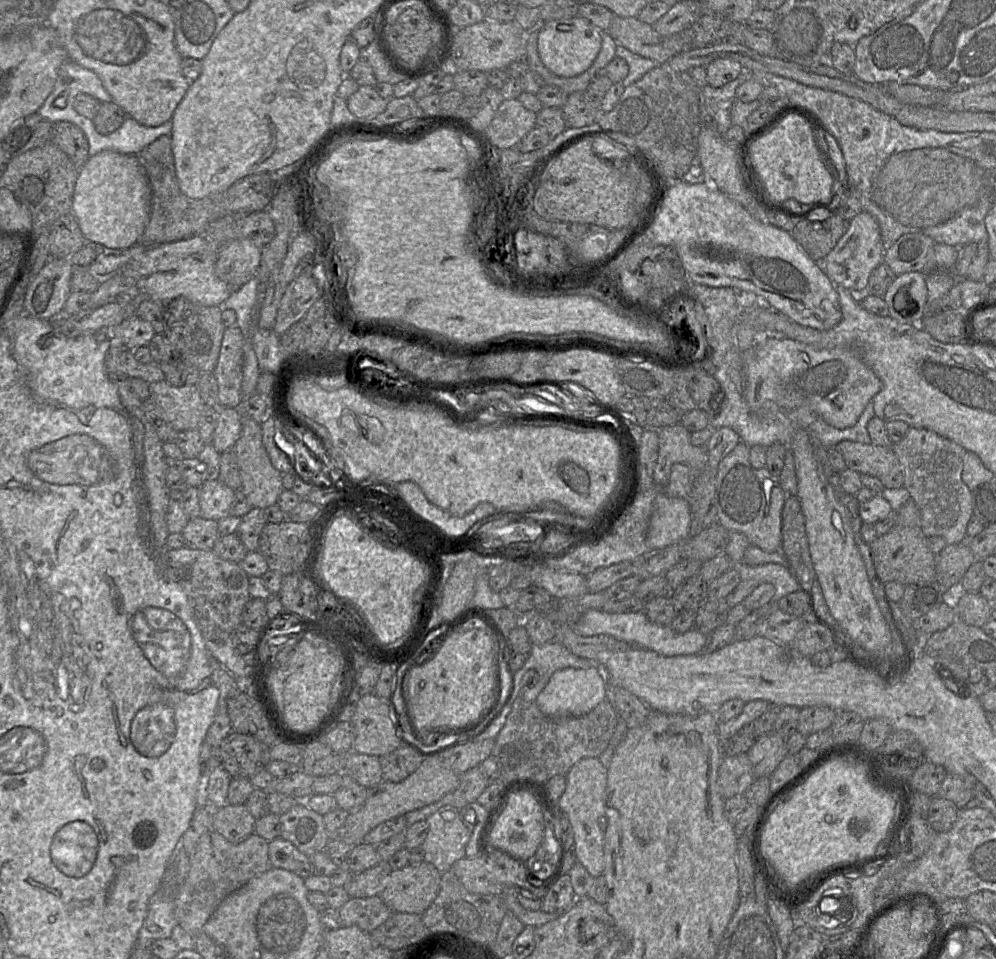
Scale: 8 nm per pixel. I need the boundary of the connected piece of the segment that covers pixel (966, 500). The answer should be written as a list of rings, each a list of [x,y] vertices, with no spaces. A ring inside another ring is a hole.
[[[910,427],[906,436],[892,446],[902,465],[903,486],[917,505],[921,519],[921,530],[926,537],[940,536],[947,545],[967,540],[967,524],[973,515],[971,490],[962,481],[964,455],[966,450],[957,443],[940,436],[932,430]]]

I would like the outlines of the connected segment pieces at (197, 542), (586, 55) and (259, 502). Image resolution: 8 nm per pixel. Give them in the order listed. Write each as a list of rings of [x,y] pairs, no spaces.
[[[201,517],[190,518],[182,531],[184,547],[198,550],[213,550],[220,537],[218,521]]]
[[[579,15],[541,22],[537,47],[541,61],[552,73],[562,77],[577,76],[586,71],[596,59],[601,48],[601,30]]]
[[[248,416],[243,417],[242,432],[233,450],[237,456],[241,478],[241,491],[253,508],[265,509],[277,502],[282,493],[282,473],[276,470],[262,441],[261,424]]]

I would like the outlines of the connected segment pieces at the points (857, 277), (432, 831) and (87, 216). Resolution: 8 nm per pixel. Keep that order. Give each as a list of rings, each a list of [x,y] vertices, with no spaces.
[[[861,211],[850,220],[845,233],[825,257],[825,274],[835,285],[866,292],[869,276],[883,262],[884,253],[878,222],[870,213]]]
[[[446,805],[427,819],[428,833],[422,843],[425,862],[444,873],[458,860],[466,857],[470,832],[460,818],[460,809]]]
[[[104,150],[89,157],[78,170],[72,213],[86,242],[112,249],[139,243],[151,213],[151,190],[137,154]]]

